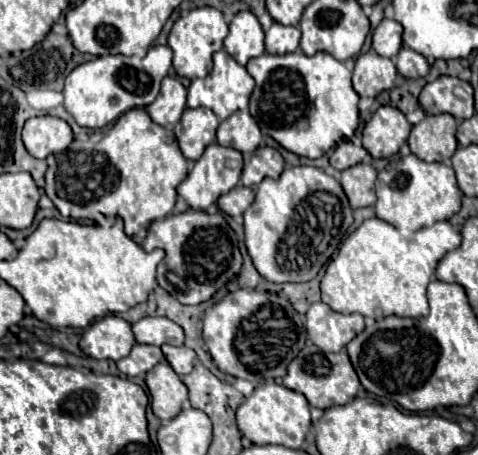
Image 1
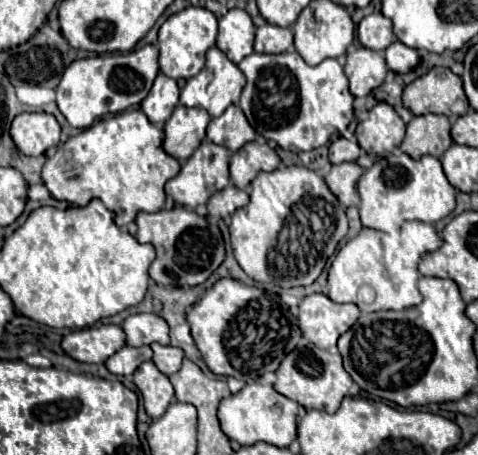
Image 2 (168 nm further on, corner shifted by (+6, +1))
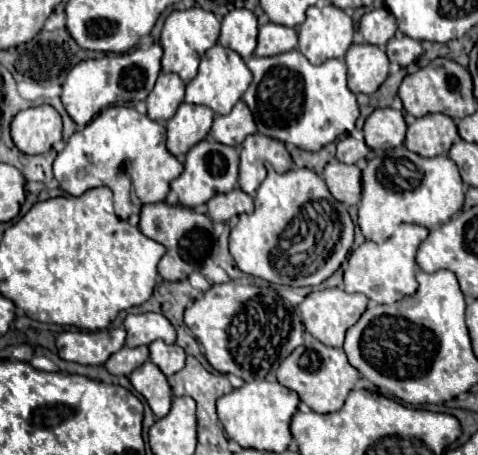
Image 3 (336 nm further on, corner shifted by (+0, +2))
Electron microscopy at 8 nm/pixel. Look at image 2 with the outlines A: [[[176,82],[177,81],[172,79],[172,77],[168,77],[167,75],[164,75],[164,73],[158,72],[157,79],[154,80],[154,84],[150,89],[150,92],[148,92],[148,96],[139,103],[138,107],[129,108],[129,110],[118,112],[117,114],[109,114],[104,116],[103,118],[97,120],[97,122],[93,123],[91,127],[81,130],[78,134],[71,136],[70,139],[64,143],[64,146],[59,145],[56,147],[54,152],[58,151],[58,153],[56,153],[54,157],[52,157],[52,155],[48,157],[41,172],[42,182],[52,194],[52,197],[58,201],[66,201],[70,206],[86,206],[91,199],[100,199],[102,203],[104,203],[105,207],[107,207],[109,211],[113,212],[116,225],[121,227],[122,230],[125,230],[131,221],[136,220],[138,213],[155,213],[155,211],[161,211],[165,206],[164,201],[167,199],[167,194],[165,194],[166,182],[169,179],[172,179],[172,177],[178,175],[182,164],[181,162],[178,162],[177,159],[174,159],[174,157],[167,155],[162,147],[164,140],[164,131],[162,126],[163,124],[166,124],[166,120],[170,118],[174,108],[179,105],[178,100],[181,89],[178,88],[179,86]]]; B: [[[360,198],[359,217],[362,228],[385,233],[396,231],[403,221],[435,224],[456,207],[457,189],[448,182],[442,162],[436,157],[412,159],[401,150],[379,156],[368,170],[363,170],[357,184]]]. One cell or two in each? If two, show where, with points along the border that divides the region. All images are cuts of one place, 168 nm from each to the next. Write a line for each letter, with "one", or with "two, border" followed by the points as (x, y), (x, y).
A: two, border (138, 106), (151, 122), (161, 127)
B: one

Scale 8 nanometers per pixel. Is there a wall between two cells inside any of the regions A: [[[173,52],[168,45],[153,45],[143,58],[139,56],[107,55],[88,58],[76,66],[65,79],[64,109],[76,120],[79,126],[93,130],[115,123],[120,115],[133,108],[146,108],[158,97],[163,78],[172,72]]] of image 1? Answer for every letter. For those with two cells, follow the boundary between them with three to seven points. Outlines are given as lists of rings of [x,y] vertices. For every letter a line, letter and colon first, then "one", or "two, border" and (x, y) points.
A: one

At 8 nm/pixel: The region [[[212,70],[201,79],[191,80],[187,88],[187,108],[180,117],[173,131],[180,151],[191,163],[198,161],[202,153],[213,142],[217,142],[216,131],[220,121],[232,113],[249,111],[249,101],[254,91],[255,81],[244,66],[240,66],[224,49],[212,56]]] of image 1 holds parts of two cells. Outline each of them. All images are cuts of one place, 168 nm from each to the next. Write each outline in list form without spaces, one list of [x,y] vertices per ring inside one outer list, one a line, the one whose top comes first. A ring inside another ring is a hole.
[[[224,49],[215,52],[212,59],[213,67],[209,74],[204,78],[191,80],[187,88],[187,107],[209,108],[216,114],[219,121],[228,118],[238,110],[249,111],[249,101],[252,91],[254,91],[255,81],[248,70],[244,66],[240,66]]]
[[[187,107],[176,127],[173,127],[184,157],[191,163],[198,161],[206,147],[217,142],[216,131],[219,125],[219,119],[209,108]]]

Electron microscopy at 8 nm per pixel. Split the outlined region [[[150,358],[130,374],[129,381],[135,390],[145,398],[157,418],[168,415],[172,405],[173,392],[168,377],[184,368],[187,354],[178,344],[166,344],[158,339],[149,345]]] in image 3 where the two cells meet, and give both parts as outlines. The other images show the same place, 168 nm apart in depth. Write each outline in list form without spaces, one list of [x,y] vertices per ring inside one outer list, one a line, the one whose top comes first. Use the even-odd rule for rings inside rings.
[[[158,339],[149,345],[150,361],[154,362],[167,377],[184,368],[187,354],[178,344],[166,344]]]
[[[144,362],[130,374],[129,381],[135,390],[145,398],[157,418],[168,415],[172,405],[173,392],[168,377],[154,362]]]

